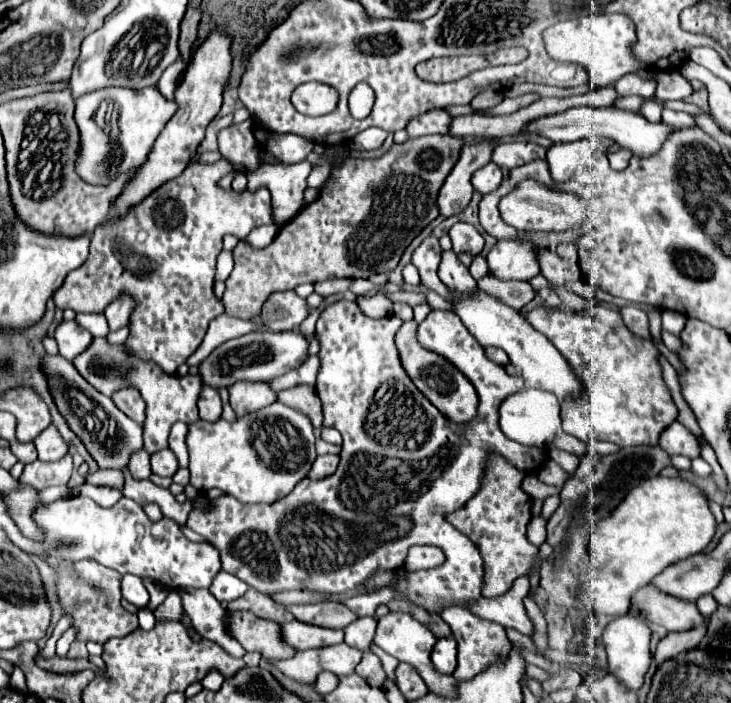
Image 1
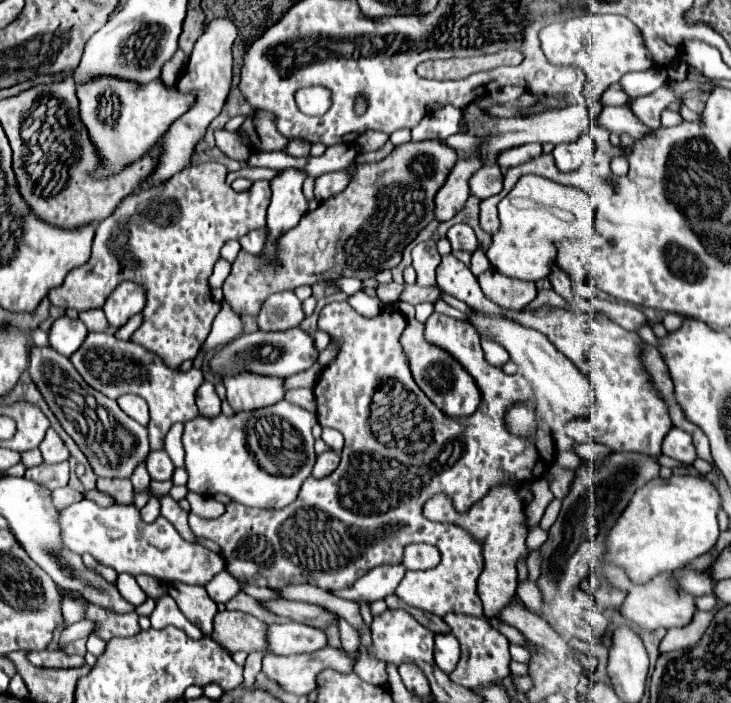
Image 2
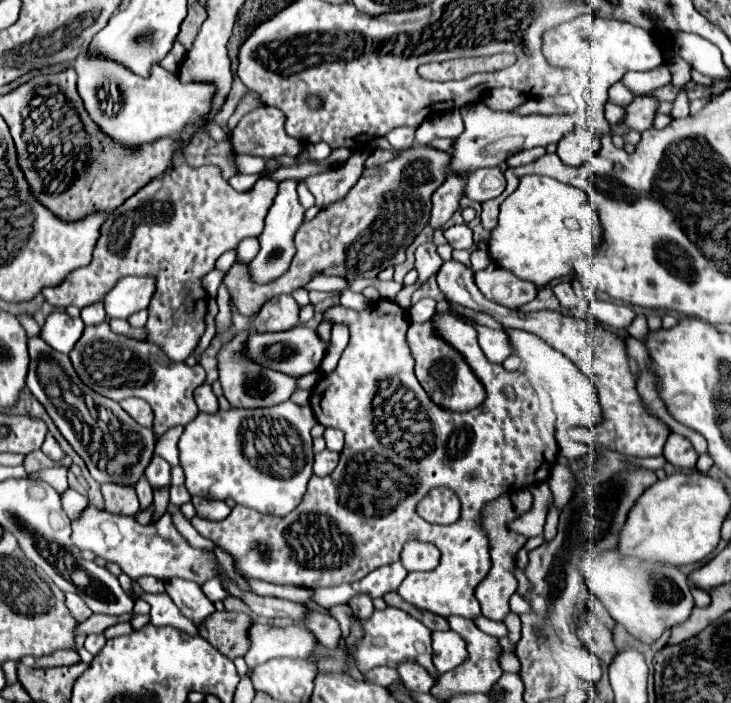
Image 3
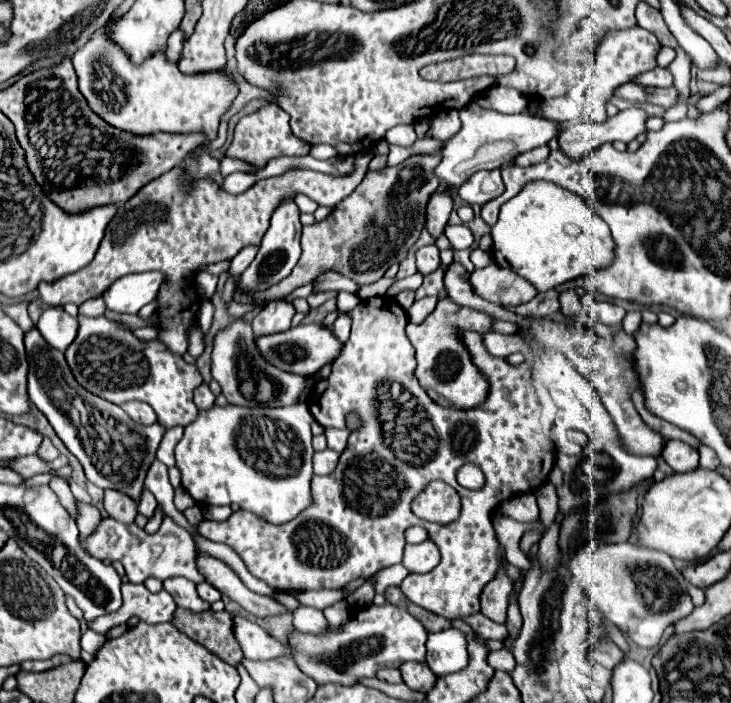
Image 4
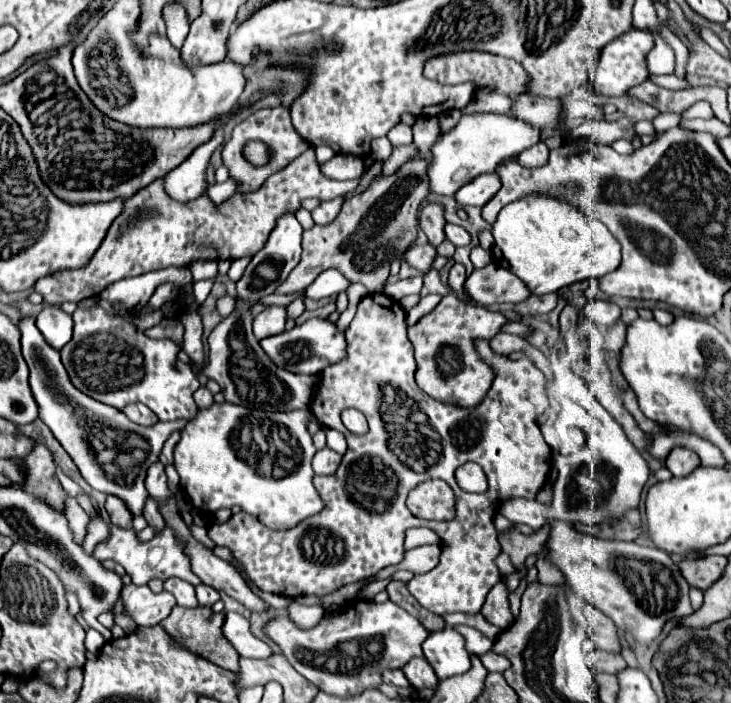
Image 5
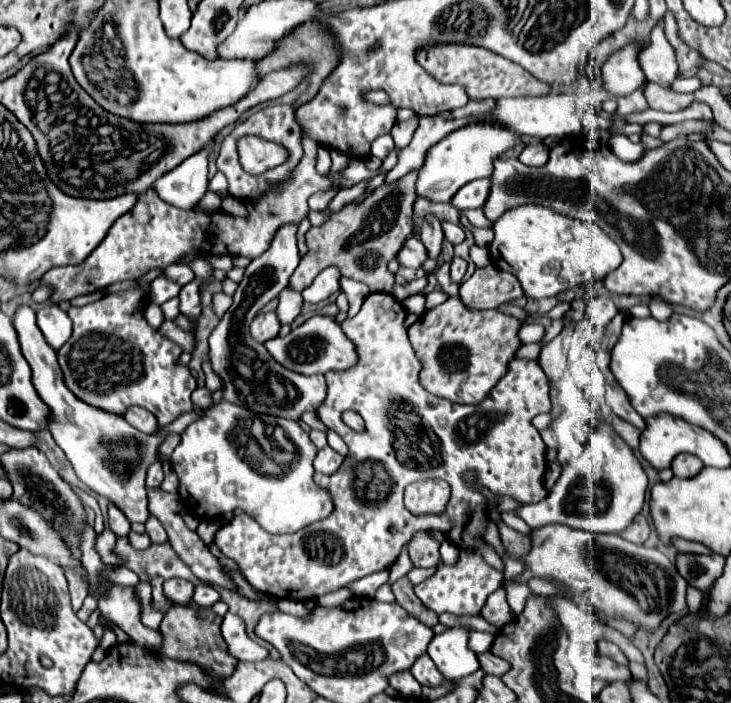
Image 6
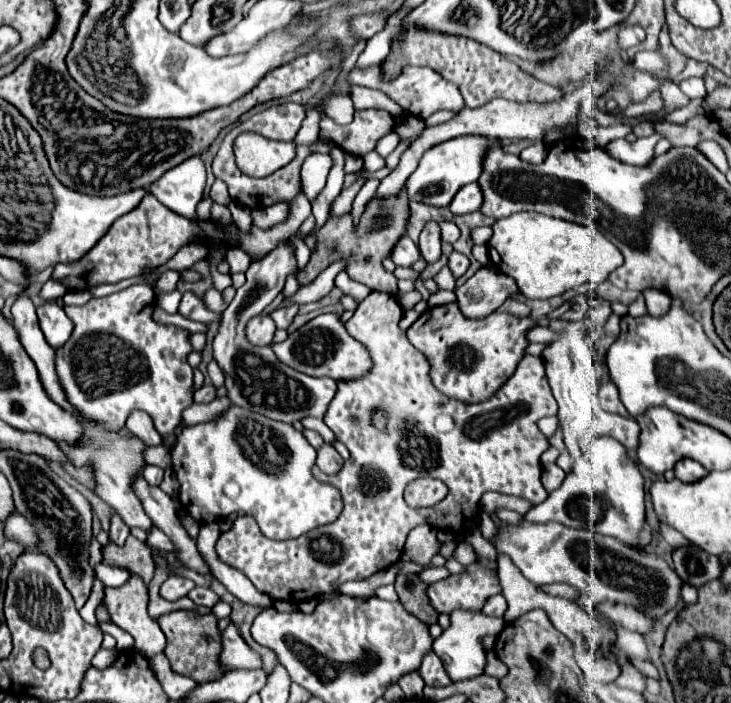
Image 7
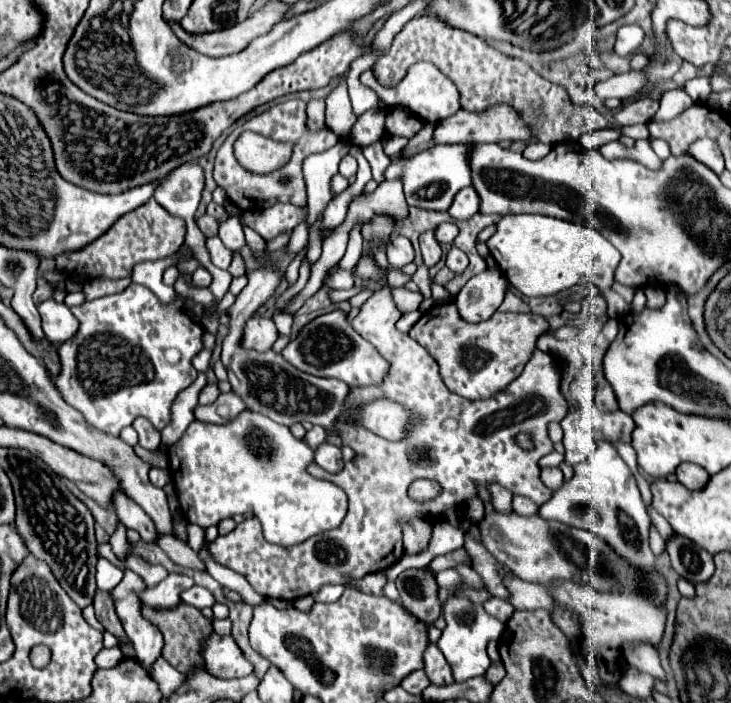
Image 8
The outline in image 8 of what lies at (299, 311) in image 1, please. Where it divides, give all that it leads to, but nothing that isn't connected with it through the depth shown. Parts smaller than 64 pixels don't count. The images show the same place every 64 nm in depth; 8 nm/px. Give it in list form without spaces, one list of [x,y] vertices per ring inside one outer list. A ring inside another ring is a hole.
[[[252,316],[244,326],[242,344],[246,348],[254,348],[258,352],[266,352],[272,348],[274,340],[278,338],[278,330],[272,322],[272,318],[266,316]]]

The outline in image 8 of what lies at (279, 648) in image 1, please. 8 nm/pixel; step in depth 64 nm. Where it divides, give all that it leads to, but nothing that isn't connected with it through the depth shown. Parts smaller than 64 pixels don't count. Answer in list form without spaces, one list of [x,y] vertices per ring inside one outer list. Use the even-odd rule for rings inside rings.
[[[150,606],[142,608],[142,614],[160,628],[160,632],[164,634],[164,650],[162,656],[182,674],[194,672],[196,668],[204,668],[204,658],[202,658],[202,644],[204,640],[214,632],[212,630],[212,620],[208,620],[206,616],[200,614],[198,608],[194,606],[176,606],[170,610],[154,610]]]

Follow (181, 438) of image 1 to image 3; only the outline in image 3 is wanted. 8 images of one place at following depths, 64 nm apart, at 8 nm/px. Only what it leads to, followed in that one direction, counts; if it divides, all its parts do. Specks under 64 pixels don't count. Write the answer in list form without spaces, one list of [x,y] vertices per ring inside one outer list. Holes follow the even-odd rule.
[[[174,426],[174,428],[170,428],[170,430],[158,440],[156,450],[154,450],[154,454],[166,458],[166,462],[170,462],[172,467],[180,464],[180,460],[178,460],[178,440],[180,440],[182,432],[184,432],[182,426]]]

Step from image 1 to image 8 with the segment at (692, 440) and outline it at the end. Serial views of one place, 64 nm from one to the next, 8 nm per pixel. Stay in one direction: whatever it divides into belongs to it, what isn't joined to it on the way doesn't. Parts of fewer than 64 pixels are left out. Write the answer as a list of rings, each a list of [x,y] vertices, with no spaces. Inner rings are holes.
[[[686,462],[676,468],[676,478],[678,482],[686,484],[686,488],[702,488],[702,484],[706,484],[710,474],[704,468],[698,468],[698,464]]]

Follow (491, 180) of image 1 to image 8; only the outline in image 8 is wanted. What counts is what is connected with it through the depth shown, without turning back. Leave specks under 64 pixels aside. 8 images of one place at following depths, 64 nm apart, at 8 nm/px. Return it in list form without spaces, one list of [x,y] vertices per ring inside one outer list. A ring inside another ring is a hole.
[[[468,186],[462,192],[458,192],[452,206],[448,208],[448,214],[452,218],[456,218],[456,220],[466,220],[466,218],[470,218],[470,216],[474,216],[478,212],[478,206],[480,206],[478,194],[476,194],[476,190],[472,186]]]

